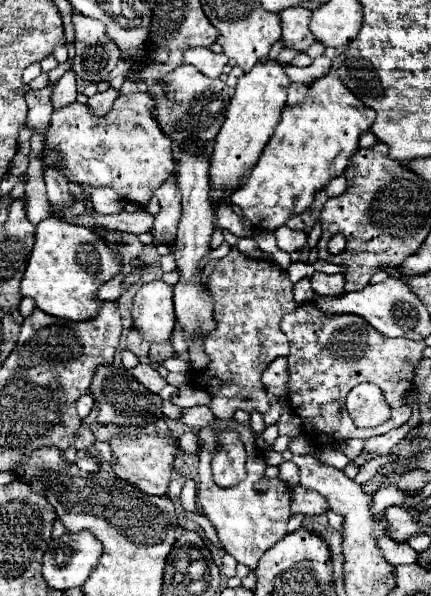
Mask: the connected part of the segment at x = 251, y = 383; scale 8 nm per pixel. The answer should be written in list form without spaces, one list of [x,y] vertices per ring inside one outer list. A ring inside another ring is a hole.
[[[232,246],[230,254],[218,260],[214,272],[206,278],[206,286],[216,298],[216,318],[220,320],[220,324],[204,344],[204,350],[210,356],[210,364],[204,370],[204,374],[192,374],[192,380],[196,386],[212,394],[210,410],[216,418],[228,420],[234,416],[236,410],[266,412],[270,404],[266,398],[266,388],[262,384],[262,372],[274,358],[288,356],[288,338],[280,330],[280,320],[286,312],[298,308],[298,304],[292,298],[292,282],[288,280],[288,272],[272,260],[248,258],[236,246]]]

